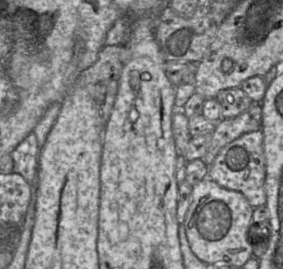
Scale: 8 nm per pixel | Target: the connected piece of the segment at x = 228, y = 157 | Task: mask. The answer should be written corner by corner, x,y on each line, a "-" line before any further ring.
262,131
245,133
225,145
208,167
207,176
223,188
242,193
253,208
265,206
266,166

